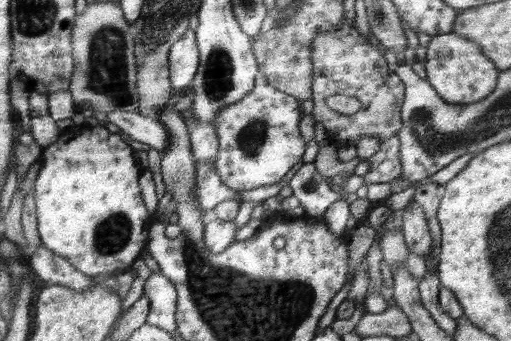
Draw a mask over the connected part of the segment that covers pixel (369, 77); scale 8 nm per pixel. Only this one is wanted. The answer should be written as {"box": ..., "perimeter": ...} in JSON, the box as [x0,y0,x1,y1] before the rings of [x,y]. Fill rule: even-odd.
{"box":[312,20,406,148],"perimeter":[[[344,20],[344,24],[336,26],[336,30],[320,33],[312,39],[312,51],[313,121],[324,126],[330,144],[337,148],[355,146],[363,136],[379,136],[384,141],[400,132],[403,127],[402,106],[406,98],[406,85],[402,82],[398,84],[398,76],[386,66],[380,48],[372,46],[354,28],[354,23]],[[332,95],[357,98],[360,102],[359,111],[351,116],[339,115],[326,104],[327,98]]]}

